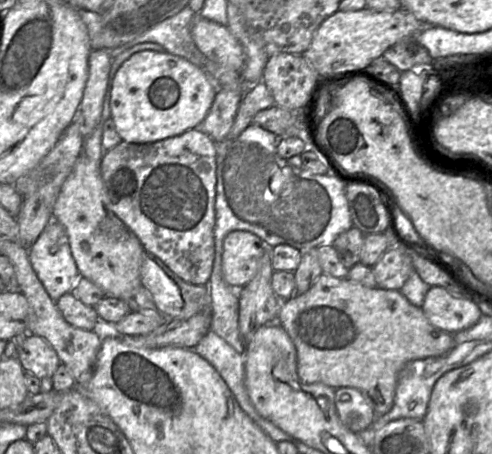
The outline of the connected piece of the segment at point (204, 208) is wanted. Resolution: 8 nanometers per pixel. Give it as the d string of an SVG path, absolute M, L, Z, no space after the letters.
M199 128L148 144L135 144L122 141L103 153L100 160L100 172L107 193L110 211L137 237L144 250L160 259L175 275L185 282L196 285L206 284L210 279L215 258L216 142Z

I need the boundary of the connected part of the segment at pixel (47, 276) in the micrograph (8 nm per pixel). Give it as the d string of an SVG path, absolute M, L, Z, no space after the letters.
M51 214L38 239L28 248L30 263L55 302L72 290L80 277L63 226Z

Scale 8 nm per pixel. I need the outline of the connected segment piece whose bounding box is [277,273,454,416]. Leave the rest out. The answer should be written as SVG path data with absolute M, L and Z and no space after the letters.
M325 273L317 279L316 283L305 293L293 295L293 297L282 301L277 318L279 323L293 341L297 351L297 372L304 383L323 383L335 389L339 387L353 387L358 389L373 407L377 416L388 413L394 404L395 391L397 387L398 374L404 365L413 360L437 357L447 353L453 346L453 335L432 325L421 307L415 306L408 301L398 290L386 290L379 287L367 287L352 282L347 278L335 278Z

